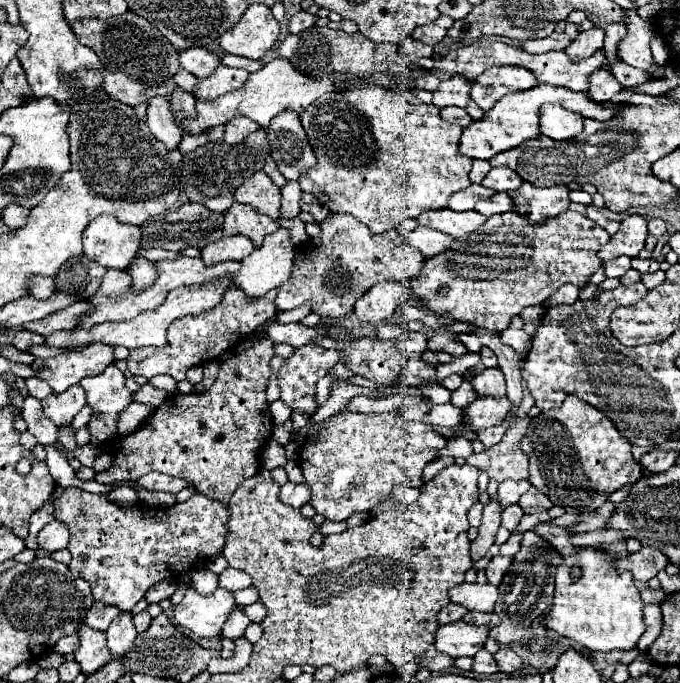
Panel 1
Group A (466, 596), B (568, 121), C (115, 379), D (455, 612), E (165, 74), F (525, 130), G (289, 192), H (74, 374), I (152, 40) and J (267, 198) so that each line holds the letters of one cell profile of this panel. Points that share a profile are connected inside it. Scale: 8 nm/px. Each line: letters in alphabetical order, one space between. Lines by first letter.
A
B
C
D
E I
F
G
H
J

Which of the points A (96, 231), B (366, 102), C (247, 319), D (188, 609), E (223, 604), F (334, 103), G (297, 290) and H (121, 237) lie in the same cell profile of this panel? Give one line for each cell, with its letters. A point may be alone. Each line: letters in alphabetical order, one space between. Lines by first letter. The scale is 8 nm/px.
A H
B F
C
D E
G

